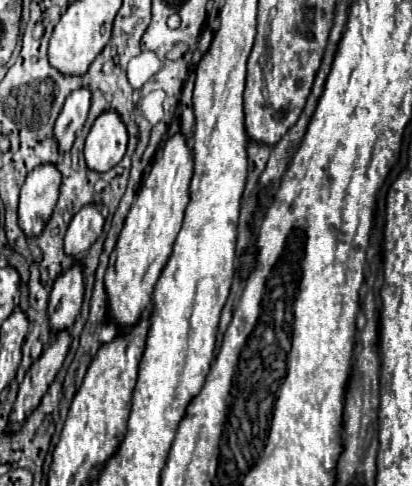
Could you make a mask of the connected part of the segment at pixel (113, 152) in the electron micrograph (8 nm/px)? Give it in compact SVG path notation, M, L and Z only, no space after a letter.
M103 112L87 140L85 140L85 162L87 168L93 172L107 172L115 164L121 162L127 148L127 132L125 124L121 124L121 118L117 112Z

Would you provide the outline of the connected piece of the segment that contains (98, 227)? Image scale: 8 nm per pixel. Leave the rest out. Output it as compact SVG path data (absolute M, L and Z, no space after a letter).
M89 204L73 216L67 234L65 234L65 254L69 256L81 256L83 252L89 250L89 246L99 238L103 232L103 216L97 210L95 204Z

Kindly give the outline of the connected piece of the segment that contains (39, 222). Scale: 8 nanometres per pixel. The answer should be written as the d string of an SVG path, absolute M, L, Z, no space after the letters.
M53 164L29 172L19 200L19 228L25 236L39 236L47 226L59 198L61 174Z

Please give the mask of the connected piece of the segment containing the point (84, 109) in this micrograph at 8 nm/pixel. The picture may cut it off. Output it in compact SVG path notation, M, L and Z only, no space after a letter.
M79 88L65 100L65 104L55 120L55 126L53 126L53 138L57 142L59 152L71 150L71 146L75 142L75 134L85 124L85 118L89 112L89 102L91 102L91 96L89 96L89 90L85 90L85 88Z

